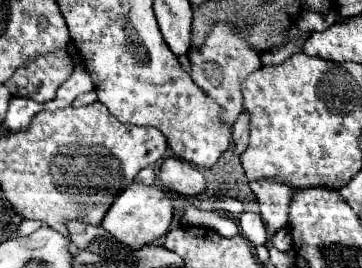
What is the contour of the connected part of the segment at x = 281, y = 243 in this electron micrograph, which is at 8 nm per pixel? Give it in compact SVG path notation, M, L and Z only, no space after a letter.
M282 229L272 237L274 247L278 250L287 252L293 248L293 240L289 231Z

